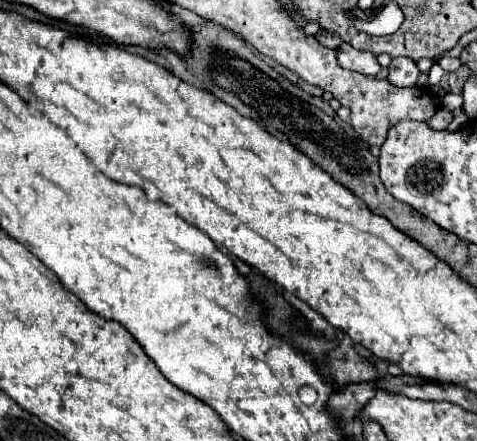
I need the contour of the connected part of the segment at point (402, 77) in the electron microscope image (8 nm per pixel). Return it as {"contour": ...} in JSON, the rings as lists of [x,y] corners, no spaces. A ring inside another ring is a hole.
{"contour":[[[393,58],[389,64],[389,74],[387,80],[393,86],[415,86],[419,78],[419,68],[413,60],[409,58]]]}

